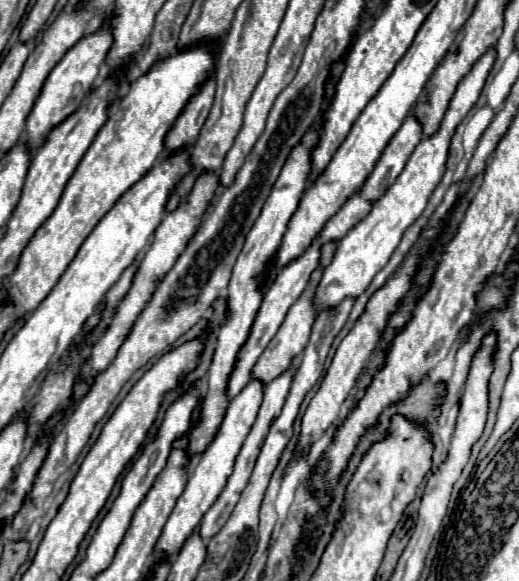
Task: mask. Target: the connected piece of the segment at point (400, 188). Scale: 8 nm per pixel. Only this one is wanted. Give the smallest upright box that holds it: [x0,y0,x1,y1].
[313,49,495,313]

